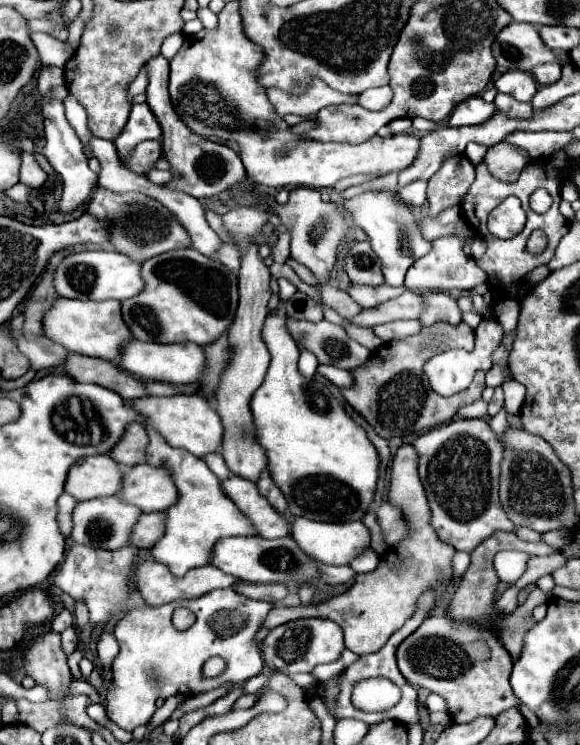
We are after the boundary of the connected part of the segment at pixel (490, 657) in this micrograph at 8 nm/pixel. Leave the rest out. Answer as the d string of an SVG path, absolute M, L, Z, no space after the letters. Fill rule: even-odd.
M429 615L421 627L411 633L397 649L397 665L401 675L415 687L429 689L445 697L453 723L473 721L479 715L499 715L507 709L519 709L509 675L513 669L513 657L503 647L497 635L481 623L453 623L449 617ZM477 643L485 643L487 653L473 653Z

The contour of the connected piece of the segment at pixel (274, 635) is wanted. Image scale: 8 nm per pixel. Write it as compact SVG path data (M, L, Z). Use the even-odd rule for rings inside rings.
M297 619L283 623L269 631L269 635L261 641L261 653L273 671L281 671L287 675L309 673L315 665L333 663L341 657L345 649L343 631L329 619Z

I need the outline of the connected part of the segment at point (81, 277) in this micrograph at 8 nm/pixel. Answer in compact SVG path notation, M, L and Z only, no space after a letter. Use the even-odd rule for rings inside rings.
M81 251L65 257L55 271L55 289L61 297L67 299L91 299L91 301L105 301L105 299L131 299L139 295L145 287L141 277L141 263L133 261L131 257L117 253L117 251Z

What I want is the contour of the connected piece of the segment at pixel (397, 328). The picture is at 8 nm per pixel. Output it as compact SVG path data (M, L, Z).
M391 321L391 323L385 323L385 325L377 325L373 331L379 339L393 341L393 339L417 335L421 329L423 329L421 321Z

